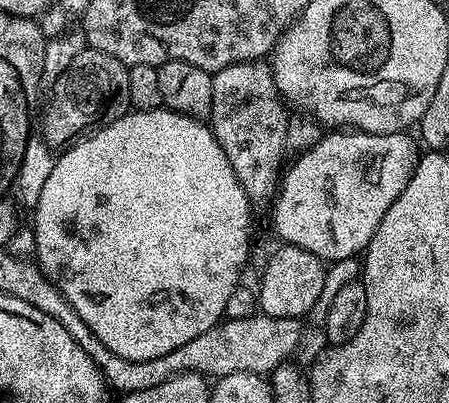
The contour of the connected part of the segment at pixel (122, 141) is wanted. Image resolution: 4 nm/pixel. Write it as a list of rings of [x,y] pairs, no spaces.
[[[164,106],[146,112],[130,110],[107,127],[98,128],[96,132],[68,145],[54,159],[51,174],[39,194],[39,202],[31,210],[31,227],[36,246],[35,263],[60,290],[63,298],[67,298],[75,314],[87,322],[91,334],[95,334],[95,338],[107,346],[107,350],[119,354],[119,358],[159,358],[159,354],[171,354],[171,350],[191,342],[191,338],[199,338],[199,334],[221,323],[225,311],[231,307],[231,294],[243,280],[241,267],[248,265],[251,260],[249,239],[253,236],[253,212],[249,206],[251,199],[239,178],[235,178],[235,170],[231,170],[231,162],[227,162],[227,154],[223,154],[223,146],[219,146],[213,137],[213,129],[208,123],[170,112]]]

